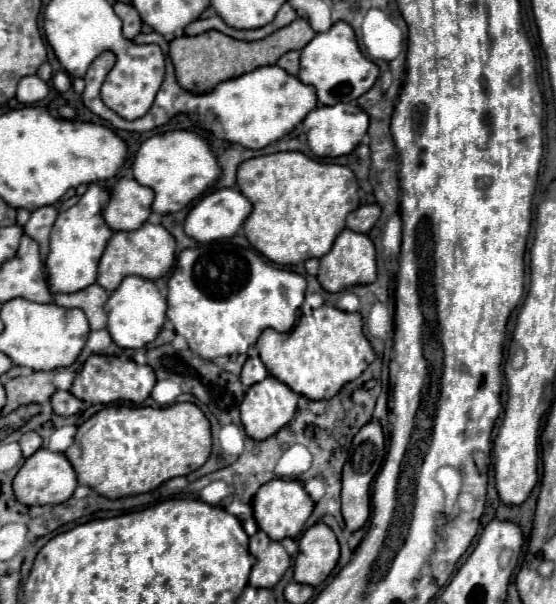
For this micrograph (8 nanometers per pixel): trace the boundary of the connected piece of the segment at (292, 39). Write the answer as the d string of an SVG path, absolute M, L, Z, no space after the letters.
M296 18L286 28L280 28L278 32L274 32L262 40L256 40L256 42L240 42L218 30L210 30L200 36L182 36L182 38L172 40L170 42L170 60L176 68L176 78L182 84L182 88L186 88L188 92L194 92L194 94L206 94L206 92L212 92L212 88L216 84L220 84L222 80L238 78L260 66L276 64L278 58L284 56L286 52L302 50L314 36L316 36L316 32L310 28L310 24L304 18Z

